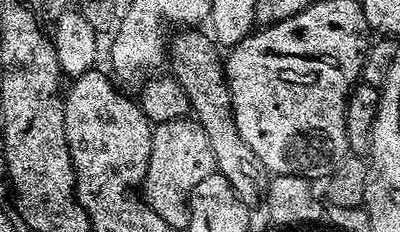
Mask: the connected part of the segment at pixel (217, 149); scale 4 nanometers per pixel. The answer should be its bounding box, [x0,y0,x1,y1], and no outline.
[169,30,269,202]

